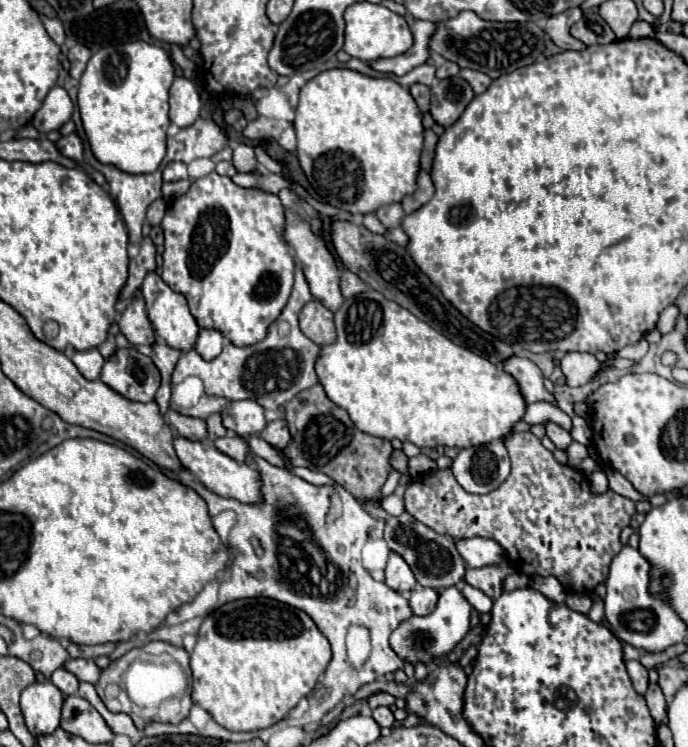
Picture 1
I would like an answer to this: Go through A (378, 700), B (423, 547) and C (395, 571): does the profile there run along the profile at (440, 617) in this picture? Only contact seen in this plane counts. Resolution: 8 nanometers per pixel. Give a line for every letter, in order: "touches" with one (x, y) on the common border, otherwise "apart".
A: apart
B: touches (447, 586)
C: apart

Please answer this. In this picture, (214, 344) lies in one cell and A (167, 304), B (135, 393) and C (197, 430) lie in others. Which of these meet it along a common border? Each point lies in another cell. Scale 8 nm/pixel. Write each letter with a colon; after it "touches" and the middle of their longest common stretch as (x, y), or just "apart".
A: touches (196, 338)
B: apart
C: apart

